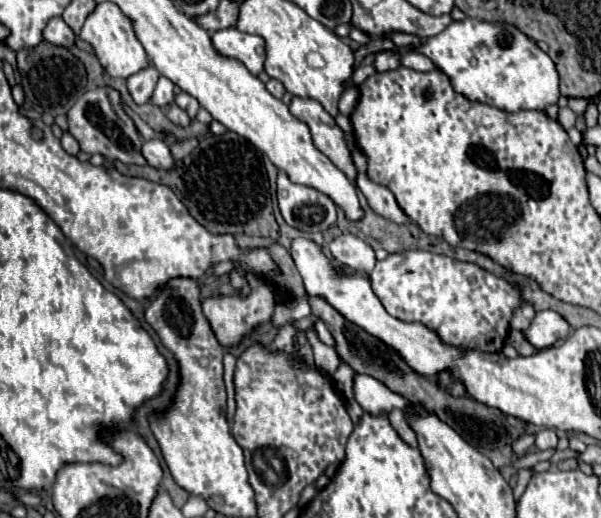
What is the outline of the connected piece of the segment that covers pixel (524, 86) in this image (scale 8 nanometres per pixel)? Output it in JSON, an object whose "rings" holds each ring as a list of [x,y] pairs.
{"rings":[[[465,18],[463,22],[451,22],[447,30],[443,30],[433,38],[423,40],[421,46],[415,50],[429,56],[435,62],[435,66],[451,78],[455,90],[475,102],[491,104],[505,112],[519,112],[519,110],[545,110],[547,106],[557,104],[559,100],[559,74],[553,60],[515,26]]]}

